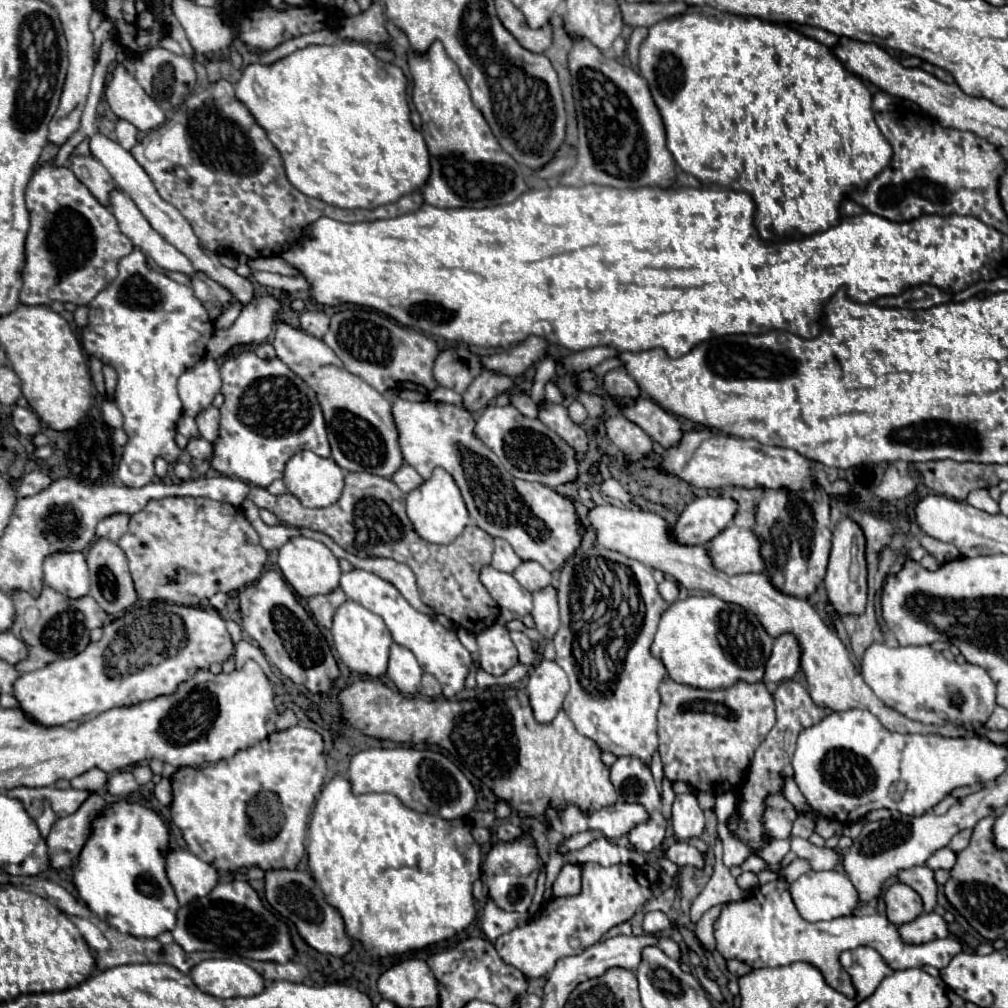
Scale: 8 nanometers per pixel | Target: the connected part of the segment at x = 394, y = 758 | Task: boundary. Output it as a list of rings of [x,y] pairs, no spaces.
[[[370,748],[358,752],[350,760],[350,774],[354,794],[388,792],[398,796],[404,806],[416,812],[438,814],[446,820],[462,818],[472,812],[476,804],[476,792],[466,776],[440,752],[414,750],[414,748]]]

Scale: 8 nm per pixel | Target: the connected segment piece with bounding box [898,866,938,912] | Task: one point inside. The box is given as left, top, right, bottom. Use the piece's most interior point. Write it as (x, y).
(921, 878)

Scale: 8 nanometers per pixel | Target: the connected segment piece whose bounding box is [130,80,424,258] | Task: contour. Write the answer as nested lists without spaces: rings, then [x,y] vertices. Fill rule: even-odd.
[[[218,80],[204,92],[192,94],[192,98],[184,102],[182,114],[178,114],[178,118],[194,136],[194,160],[202,162],[208,170],[214,172],[212,184],[200,186],[182,166],[168,160],[150,162],[144,156],[144,142],[138,142],[130,154],[152,178],[158,194],[176,206],[190,222],[202,246],[218,256],[276,256],[282,254],[288,244],[298,242],[304,236],[304,230],[322,216],[338,222],[368,222],[410,214],[424,204],[418,190],[402,196],[398,202],[378,206],[374,210],[344,210],[304,196],[286,180],[278,150],[266,138],[264,130],[254,122],[248,108],[236,100],[234,86],[226,80]]]

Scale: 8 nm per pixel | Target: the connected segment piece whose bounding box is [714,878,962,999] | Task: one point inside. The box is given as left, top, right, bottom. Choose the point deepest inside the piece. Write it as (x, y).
(766, 930)

